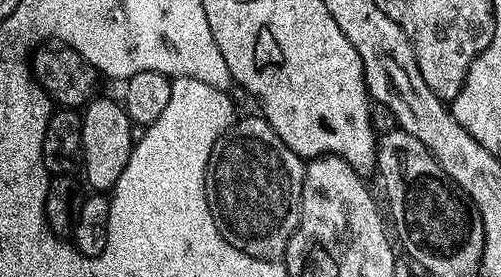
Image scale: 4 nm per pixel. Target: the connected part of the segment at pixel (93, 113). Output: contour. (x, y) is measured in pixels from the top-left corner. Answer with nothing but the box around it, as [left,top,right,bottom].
[81,96,136,192]

